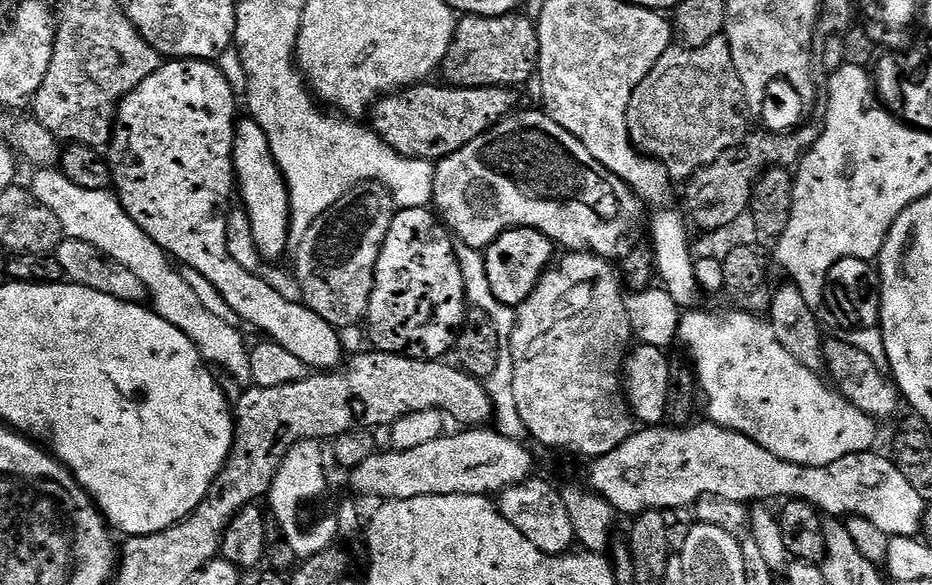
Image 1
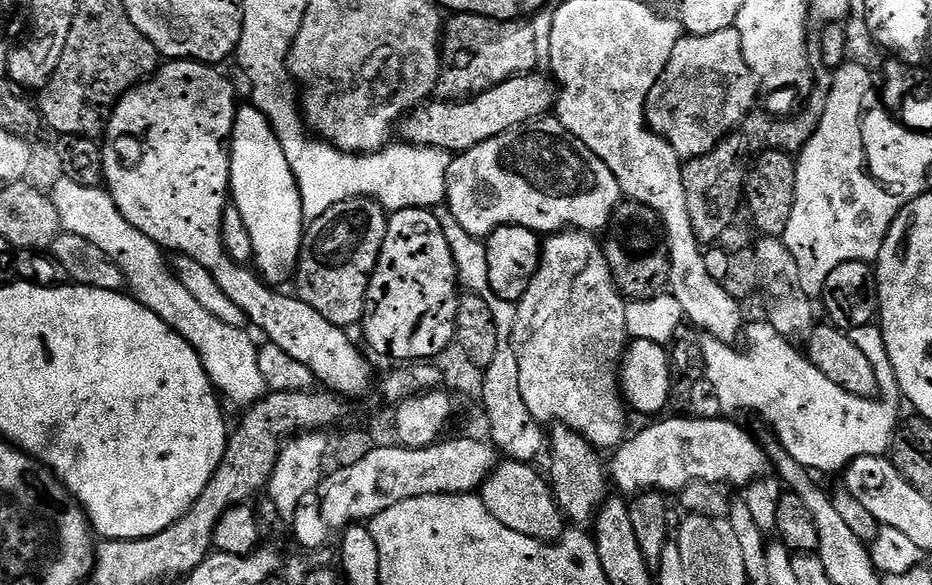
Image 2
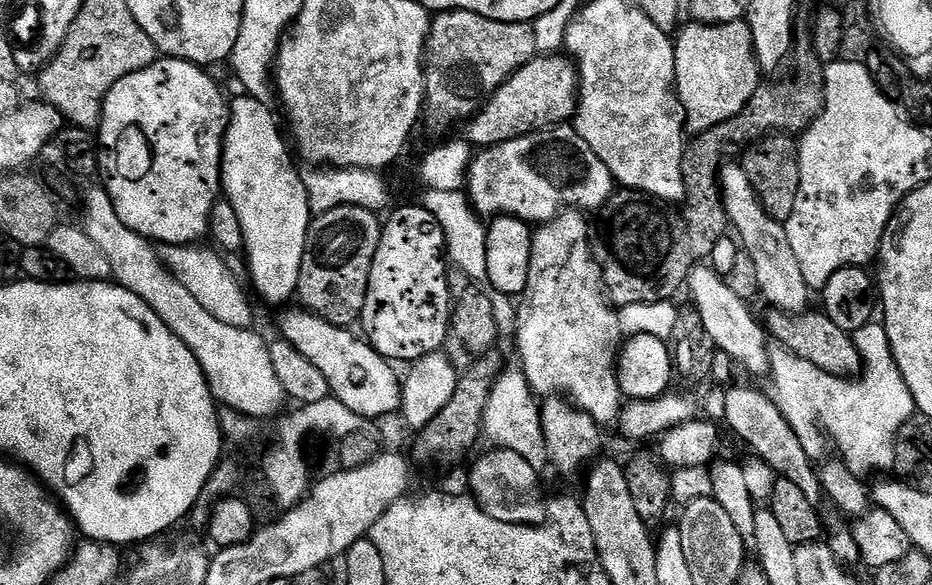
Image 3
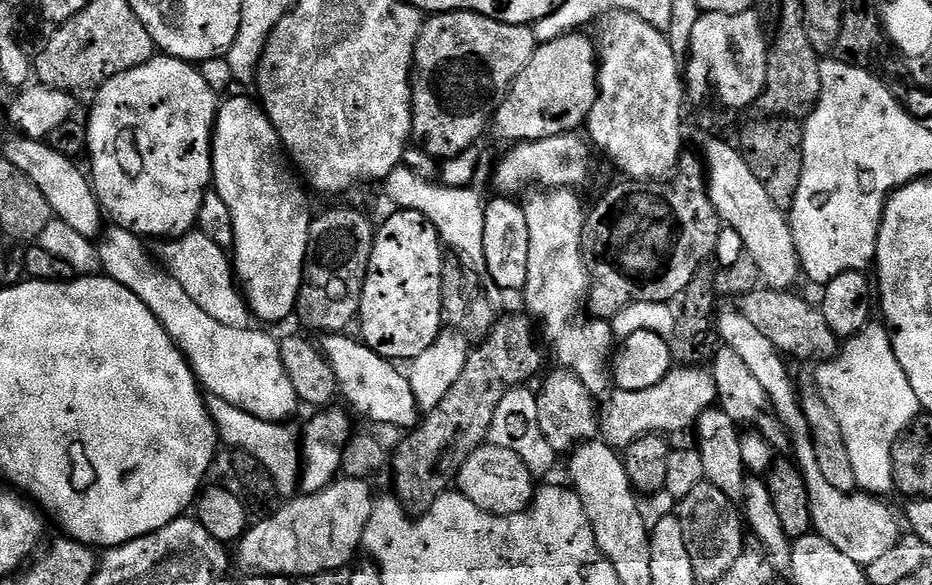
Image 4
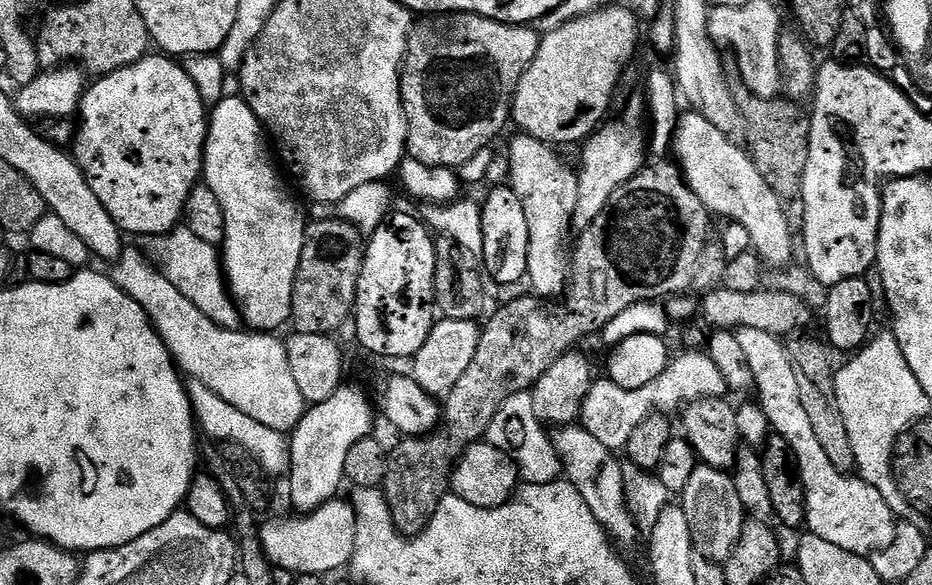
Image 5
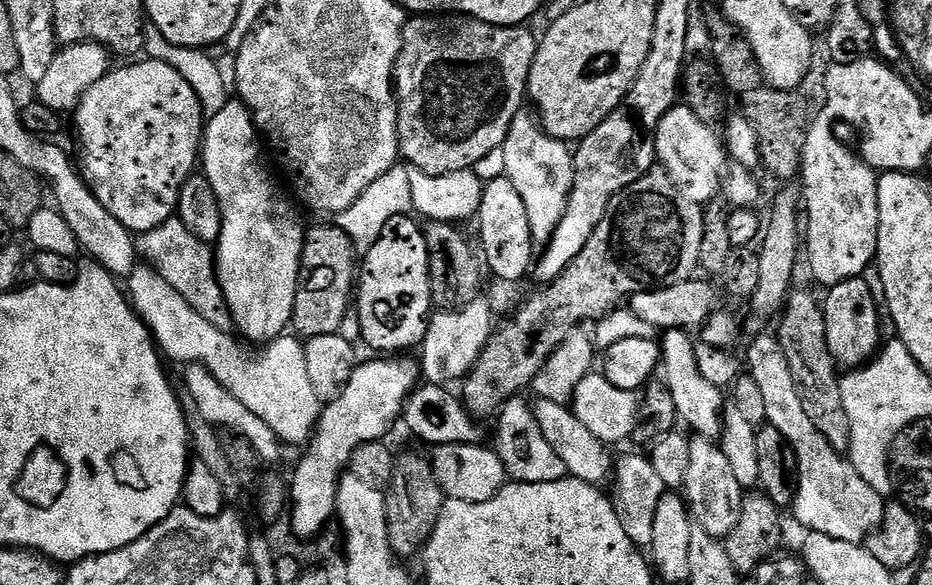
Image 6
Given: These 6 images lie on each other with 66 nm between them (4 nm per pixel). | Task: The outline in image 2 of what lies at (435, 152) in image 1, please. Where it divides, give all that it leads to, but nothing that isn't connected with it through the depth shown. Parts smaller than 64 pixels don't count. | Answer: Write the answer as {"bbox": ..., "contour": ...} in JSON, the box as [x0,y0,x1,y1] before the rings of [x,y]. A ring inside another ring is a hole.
{"bbox":[398,74,556,154],"contour":[[[521,74],[503,80],[498,86],[487,88],[482,94],[467,100],[440,102],[444,104],[425,102],[401,119],[398,132],[404,135],[401,137],[409,144],[459,154],[490,138],[498,138],[498,134],[520,128],[531,120],[547,117],[553,111],[555,102],[556,92],[547,75]]]}

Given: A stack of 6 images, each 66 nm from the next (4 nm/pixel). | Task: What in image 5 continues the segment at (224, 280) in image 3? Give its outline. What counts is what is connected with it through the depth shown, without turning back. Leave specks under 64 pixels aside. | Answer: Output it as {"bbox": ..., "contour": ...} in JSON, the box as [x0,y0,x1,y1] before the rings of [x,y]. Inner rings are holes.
{"bbox":[142,226,241,331],"contour":[[[177,226],[161,236],[143,237],[142,251],[177,290],[182,290],[182,294],[186,294],[186,298],[190,298],[190,302],[194,302],[194,306],[198,306],[198,310],[202,310],[202,314],[210,318],[210,322],[226,330],[241,331],[240,310],[229,292],[217,245],[202,242],[202,238],[198,238],[198,234],[194,234],[186,226]]]}

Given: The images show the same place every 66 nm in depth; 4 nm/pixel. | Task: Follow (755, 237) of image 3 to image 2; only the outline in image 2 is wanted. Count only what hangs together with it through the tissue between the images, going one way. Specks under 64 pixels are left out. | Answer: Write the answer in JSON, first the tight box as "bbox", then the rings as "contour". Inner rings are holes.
{"bbox":[754,236,817,342],"contour":[[[764,236],[754,251],[758,258],[758,267],[762,270],[762,296],[769,300],[767,323],[778,330],[786,339],[793,342],[807,341],[812,335],[812,329],[817,327],[816,312],[812,309],[813,297],[806,294],[806,286],[802,286],[802,274],[798,274],[798,262],[794,262],[794,254],[784,245],[783,239],[774,236]]]}

